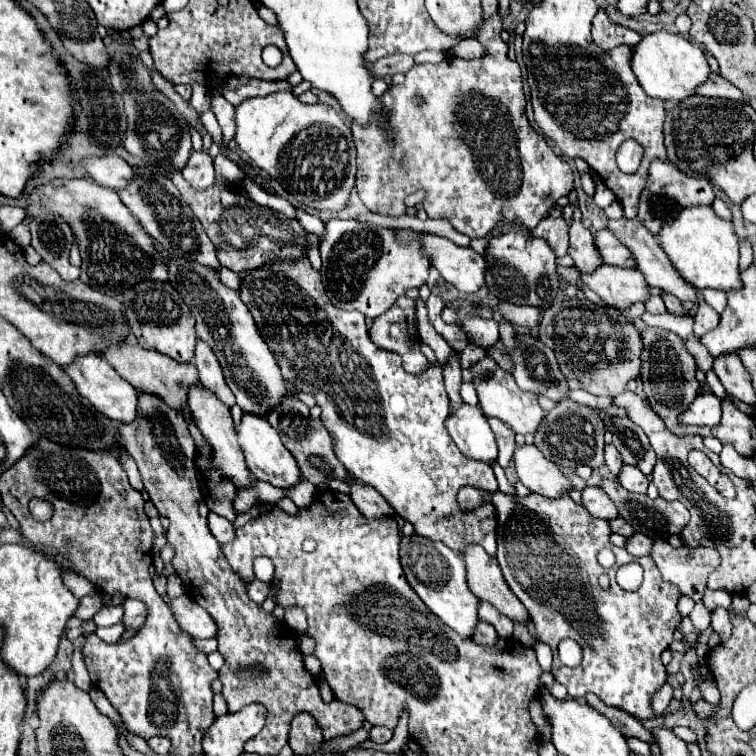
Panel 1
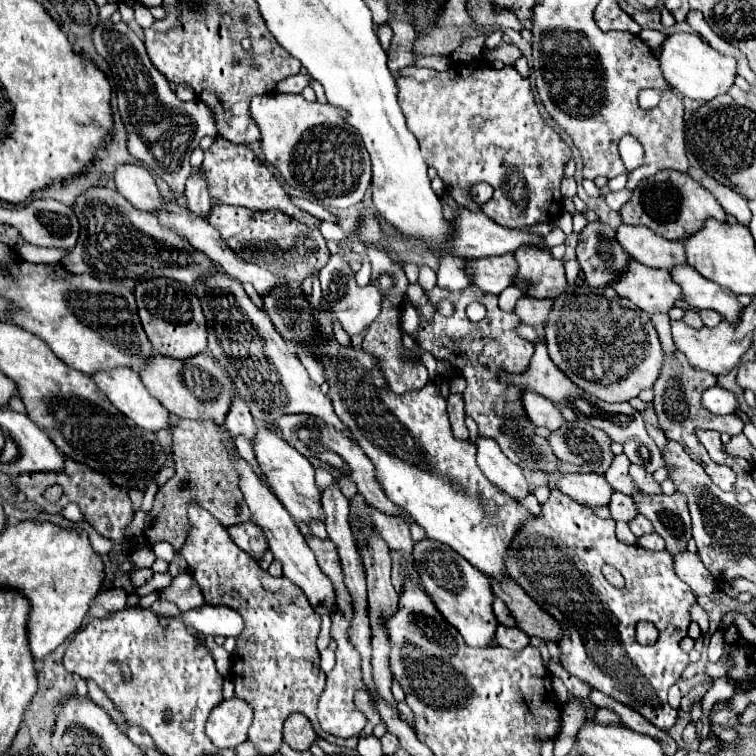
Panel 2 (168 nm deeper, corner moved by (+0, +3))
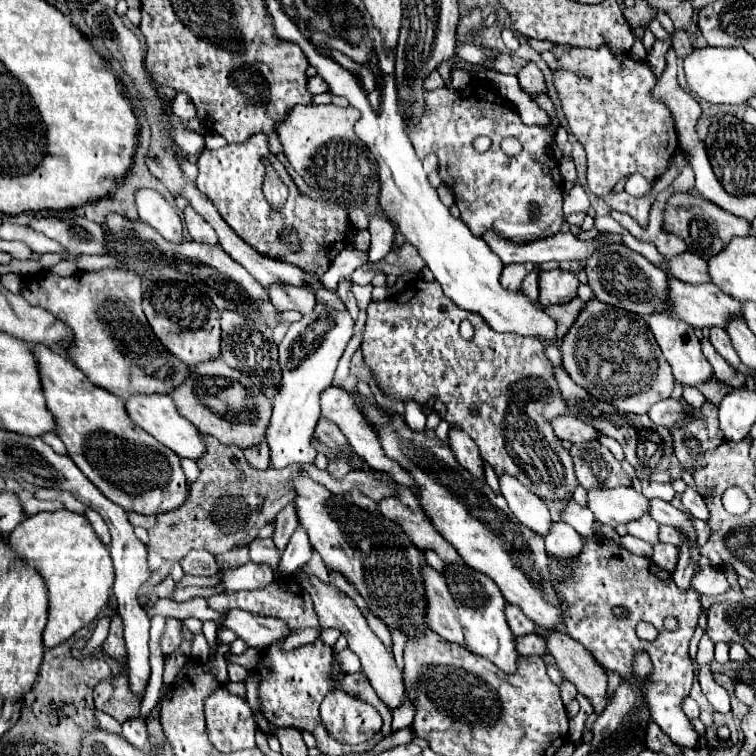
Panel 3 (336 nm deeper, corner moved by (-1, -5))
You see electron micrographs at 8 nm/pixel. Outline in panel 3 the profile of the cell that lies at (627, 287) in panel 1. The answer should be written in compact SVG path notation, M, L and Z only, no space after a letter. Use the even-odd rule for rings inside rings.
M671 278L669 302L669 314L693 328L727 328L733 318L741 316L741 304L711 282L693 286Z

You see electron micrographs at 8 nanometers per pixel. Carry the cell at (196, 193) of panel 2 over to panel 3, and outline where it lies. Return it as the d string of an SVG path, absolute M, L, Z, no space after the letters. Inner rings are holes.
M187 206L183 210L183 218L185 218L185 224L187 224L187 230L191 234L191 238L195 242L201 242L201 244L209 244L209 246L219 246L219 238L215 234L215 230L205 222L203 216L199 216L191 206Z

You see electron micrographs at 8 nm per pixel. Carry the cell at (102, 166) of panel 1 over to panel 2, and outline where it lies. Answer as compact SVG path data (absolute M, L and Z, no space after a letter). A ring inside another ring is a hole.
M118 164L114 170L114 184L118 192L136 208L154 212L160 208L160 192L154 176L142 164Z

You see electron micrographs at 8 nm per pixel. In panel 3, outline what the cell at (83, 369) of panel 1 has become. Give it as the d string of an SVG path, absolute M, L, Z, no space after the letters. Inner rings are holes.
M131 396L127 400L127 412L135 420L135 424L141 424L145 432L149 432L153 438L157 438L163 446L171 448L181 458L199 460L207 452L205 440L201 438L199 430L177 412L177 406L173 400L169 400L169 396Z

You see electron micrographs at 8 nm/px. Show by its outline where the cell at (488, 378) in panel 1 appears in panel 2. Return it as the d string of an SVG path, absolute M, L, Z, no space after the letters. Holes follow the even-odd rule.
M532 390L522 392L522 408L526 412L526 418L534 426L544 426L548 430L556 430L556 428L560 428L560 424L564 424L564 418L562 418L560 410L556 408L556 404L552 400L544 400L544 396L540 396Z

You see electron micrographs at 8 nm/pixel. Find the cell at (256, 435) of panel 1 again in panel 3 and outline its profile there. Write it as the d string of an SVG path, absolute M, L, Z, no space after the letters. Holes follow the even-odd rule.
M305 472L293 474L293 484L297 488L297 516L299 524L307 530L309 540L313 548L321 554L325 566L337 574L341 574L349 584L355 586L355 590L365 598L369 604L369 610L389 628L399 628L403 634L409 638L419 638L423 632L429 628L425 614L427 614L427 598L425 598L425 588L423 588L423 568L429 566L423 552L411 542L411 538L405 534L405 530L385 518L381 512L369 512L363 510L351 502L347 502L343 496L333 496L325 486L309 480Z

